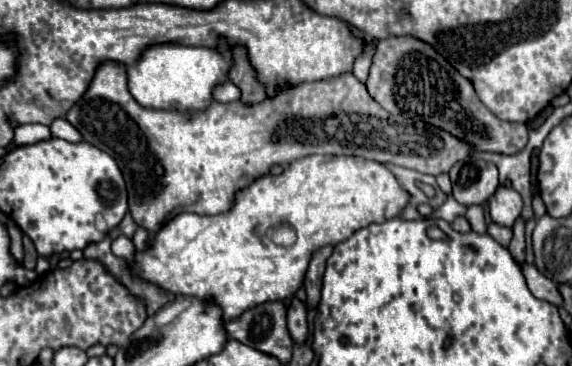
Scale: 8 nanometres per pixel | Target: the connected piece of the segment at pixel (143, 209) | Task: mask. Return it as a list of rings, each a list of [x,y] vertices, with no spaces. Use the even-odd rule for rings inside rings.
[[[106,61],[98,67],[88,91],[84,93],[84,97],[68,111],[66,119],[82,133],[84,141],[88,141],[90,145],[96,145],[96,147],[102,147],[102,151],[106,151],[110,157],[116,159],[120,171],[124,173],[124,179],[126,179],[126,187],[128,187],[128,209],[130,209],[130,215],[132,219],[136,221],[138,227],[144,227],[146,231],[150,233],[158,233],[164,225],[164,221],[172,219],[174,215],[182,213],[182,211],[190,211],[190,213],[198,213],[198,215],[218,215],[218,213],[224,213],[228,209],[232,209],[234,205],[234,195],[236,191],[242,191],[244,187],[252,185],[258,177],[266,175],[270,171],[272,165],[290,165],[292,161],[300,159],[300,157],[306,157],[306,155],[314,155],[314,153],[320,153],[320,155],[360,155],[360,157],[366,157],[366,159],[374,159],[374,161],[380,161],[380,163],[392,163],[392,165],[402,165],[402,167],[408,167],[408,169],[416,169],[420,173],[428,173],[428,175],[440,175],[440,173],[448,173],[450,167],[460,161],[460,159],[466,159],[470,157],[472,153],[472,145],[468,145],[466,141],[460,141],[458,137],[452,137],[450,133],[444,133],[444,129],[436,129],[428,123],[422,123],[422,121],[412,121],[412,119],[404,119],[404,117],[396,117],[388,111],[384,111],[366,91],[366,85],[364,83],[358,83],[358,79],[352,75],[352,73],[344,73],[340,77],[334,77],[332,79],[332,93],[328,89],[328,85],[298,85],[298,87],[292,87],[292,89],[284,89],[280,91],[274,99],[264,99],[262,103],[258,105],[242,105],[240,101],[234,101],[234,103],[218,103],[218,101],[212,101],[204,111],[158,111],[158,109],[146,109],[142,105],[136,103],[136,99],[130,95],[128,91],[128,75],[126,75],[126,65],[122,63],[114,63],[114,61]],[[286,121],[292,121],[292,131],[286,127]]]

